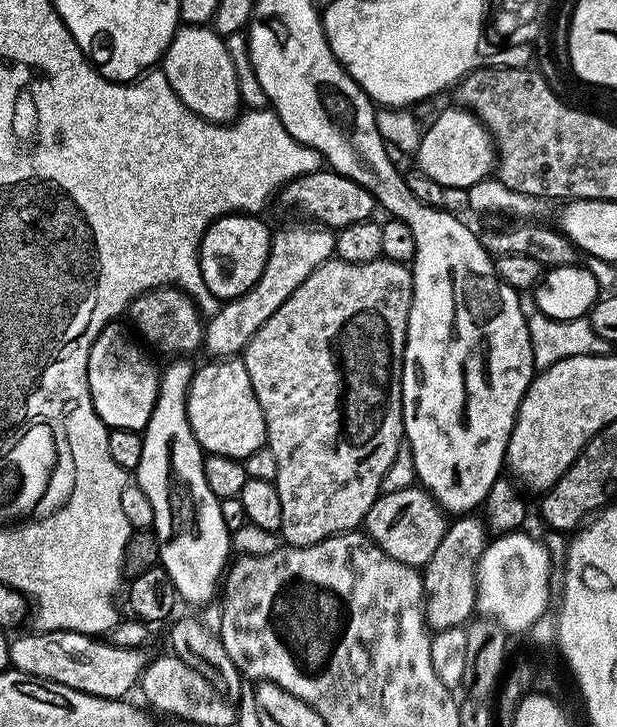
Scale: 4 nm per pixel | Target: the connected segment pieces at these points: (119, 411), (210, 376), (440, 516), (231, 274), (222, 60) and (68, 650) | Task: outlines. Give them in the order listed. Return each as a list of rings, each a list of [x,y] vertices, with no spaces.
[[[98,343],[91,350],[88,359],[88,385],[91,388],[91,398],[94,402],[95,412],[111,431],[138,432],[147,431],[150,418],[157,406],[160,396],[160,372],[150,364],[144,362],[143,356],[132,352],[128,348],[104,348],[103,343]]]
[[[220,358],[216,364],[208,364],[197,371],[192,378],[192,388],[188,392],[188,421],[203,446],[205,453],[214,456],[229,456],[245,462],[255,452],[262,451],[268,444],[268,423],[262,414],[262,406],[254,394],[254,386],[250,382],[250,374],[246,370],[243,359]]]
[[[415,486],[400,488],[397,492],[385,491],[380,501],[364,519],[363,527],[368,537],[387,556],[394,558],[394,562],[402,562],[402,566],[423,570],[428,567],[430,558],[434,558],[438,546],[442,546],[442,538],[446,538],[450,520],[431,493],[420,486]]]
[[[237,214],[234,216],[223,216],[216,221],[200,241],[200,269],[204,275],[206,286],[210,294],[221,302],[239,300],[255,286],[262,278],[262,274],[268,265],[268,259],[272,253],[273,229],[268,229],[260,221],[261,217],[256,214]]]
[[[184,26],[170,42],[162,61],[162,71],[174,94],[195,116],[210,124],[228,126],[241,115],[235,63],[227,50],[225,37],[208,26]]]
[[[46,632],[35,633],[37,636],[20,636],[11,641],[11,667],[46,684],[66,686],[82,694],[107,700],[123,700],[137,691],[145,669],[150,663],[150,656],[145,649],[122,649],[109,642],[83,636],[81,632]]]

